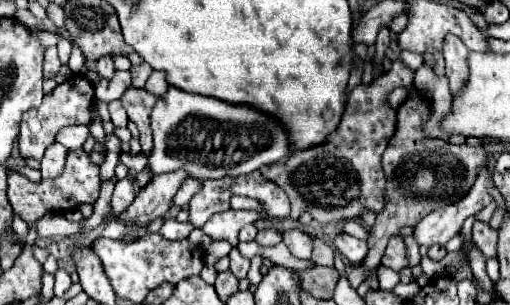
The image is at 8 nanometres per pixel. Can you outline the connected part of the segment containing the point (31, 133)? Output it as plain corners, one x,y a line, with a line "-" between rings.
75,75
71,81
65,81
61,85
57,85
51,93
47,93
43,97
41,107
37,109
29,109
23,113
23,121
21,121
21,133
19,133
19,151
25,159
41,159
45,149
55,143
57,133
67,127
67,125
89,125
91,121
91,105
95,101
95,89
93,85
83,77
83,75

